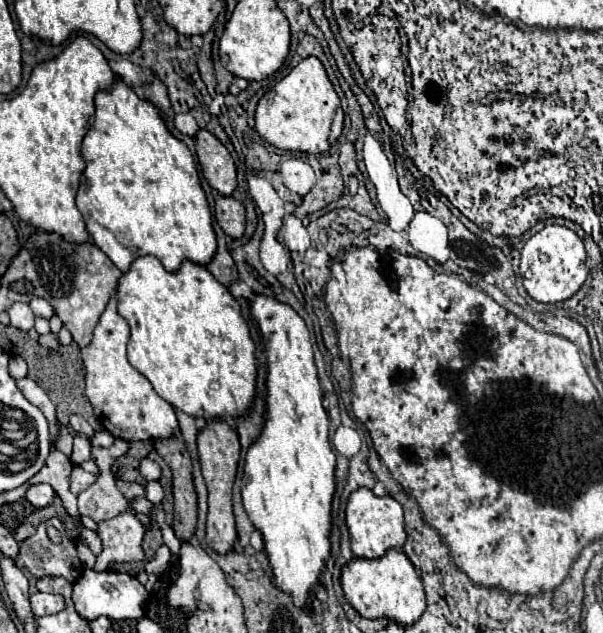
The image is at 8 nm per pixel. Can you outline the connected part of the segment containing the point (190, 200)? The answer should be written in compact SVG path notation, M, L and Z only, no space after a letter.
M116 81L116 85L112 87L112 91L108 91L108 93L102 91L102 93L96 95L96 119L94 119L94 125L88 131L86 139L84 139L82 155L84 155L84 161L86 161L86 171L84 171L84 181L80 183L80 191L78 191L78 197L76 197L76 207L84 215L86 229L90 233L94 245L100 247L100 251L104 251L108 255L108 259L122 273L128 271L128 267L140 255L154 255L168 271L178 271L180 269L180 263L184 263L184 259L188 259L192 263L200 263L202 267L206 267L214 259L218 245L216 245L216 233L214 233L214 227L212 227L212 213L208 209L208 201L206 201L206 195L202 191L200 177L198 177L198 169L196 169L196 163L194 163L194 157L192 157L190 149L166 129L166 125L164 125L164 121L160 117L160 111L156 107L152 107L148 101L138 99L136 93L130 87L126 87L122 81Z

